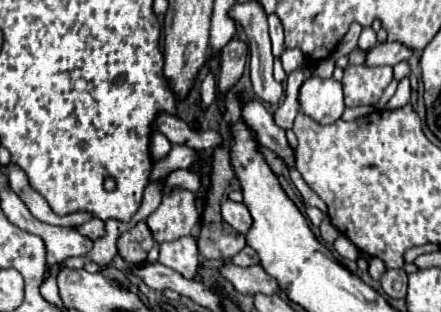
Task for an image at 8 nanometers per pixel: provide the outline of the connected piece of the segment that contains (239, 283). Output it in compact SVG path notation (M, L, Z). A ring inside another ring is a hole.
M225 262L221 268L219 268L221 276L225 280L229 280L237 292L241 294L247 294L247 296L255 296L255 294L275 294L279 284L275 278L271 278L259 264L257 266L249 266L249 268L241 268L241 266L235 266L233 262Z

